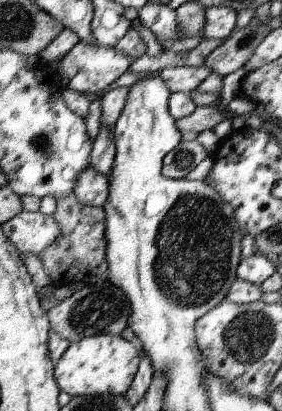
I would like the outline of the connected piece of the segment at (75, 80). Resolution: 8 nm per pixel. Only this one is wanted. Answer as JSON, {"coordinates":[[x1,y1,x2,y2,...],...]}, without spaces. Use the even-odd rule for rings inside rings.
{"coordinates":[[78,42,62,60,58,66,58,76,60,78,68,78,68,90,84,94,86,98,100,98,108,88,114,86,114,80,120,78,128,66,132,64,132,58,126,58,124,52,116,50,116,48,106,48,106,46,90,46,84,42]]}

